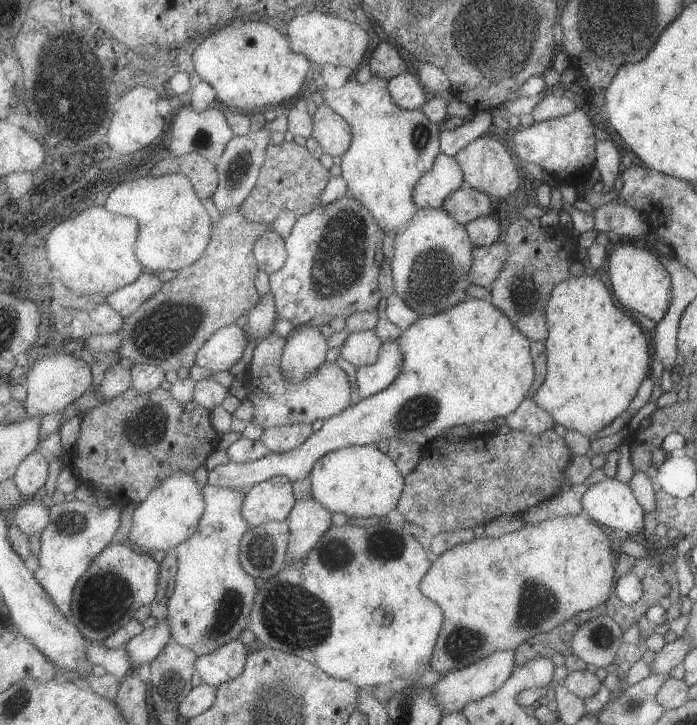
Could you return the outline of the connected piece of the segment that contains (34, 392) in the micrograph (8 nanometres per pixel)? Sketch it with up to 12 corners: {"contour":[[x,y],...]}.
{"contour":[[46,352],[28,370],[30,417],[60,412],[94,384],[79,355]]}

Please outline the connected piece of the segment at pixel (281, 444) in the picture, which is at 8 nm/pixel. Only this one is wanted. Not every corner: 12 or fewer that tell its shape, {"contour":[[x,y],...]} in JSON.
{"contour":[[310,423],[267,428],[261,439],[274,453],[306,444]]}

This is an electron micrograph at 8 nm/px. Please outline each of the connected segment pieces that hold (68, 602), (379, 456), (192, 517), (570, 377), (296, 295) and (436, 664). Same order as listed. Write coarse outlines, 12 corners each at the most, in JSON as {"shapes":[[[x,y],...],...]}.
{"shapes":[[[128,502],[50,508],[38,580],[72,618],[75,590]],[[378,445],[318,461],[313,497],[352,518],[386,516],[405,476]],[[177,472],[140,504],[128,540],[176,551],[207,509],[193,474]],[[596,272],[551,290],[532,400],[592,438],[652,362]],[[351,195],[300,217],[280,318],[380,314],[386,231]],[[585,513],[443,552],[431,667],[516,650],[614,592]]]}

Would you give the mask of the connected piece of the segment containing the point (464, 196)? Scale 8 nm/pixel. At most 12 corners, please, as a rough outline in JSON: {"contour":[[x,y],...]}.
{"contour":[[464,185],[442,209],[460,224],[487,217],[494,206],[486,193]]}

